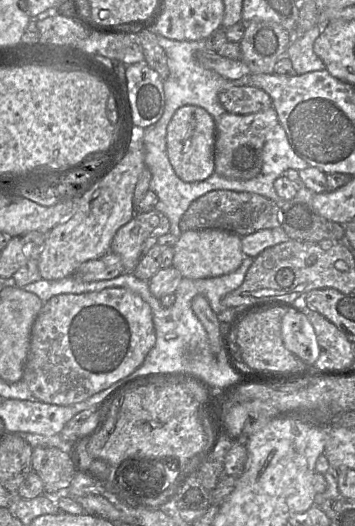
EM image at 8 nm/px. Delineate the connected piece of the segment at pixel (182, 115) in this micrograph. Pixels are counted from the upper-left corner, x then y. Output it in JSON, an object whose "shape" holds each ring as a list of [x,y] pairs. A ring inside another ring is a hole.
{"shape":[[[184,105],[176,110],[167,127],[166,149],[169,161],[184,182],[195,183],[215,173],[216,121],[202,107]]]}

